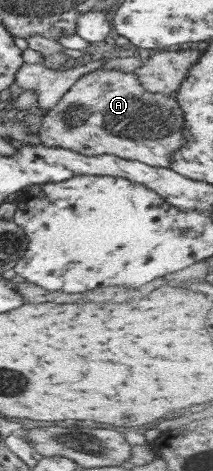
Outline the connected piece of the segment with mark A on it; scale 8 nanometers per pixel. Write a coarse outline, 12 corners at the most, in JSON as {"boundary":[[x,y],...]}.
{"boundary":[[133,73],[80,76],[43,112],[41,144],[64,148],[68,126],[90,124],[138,144],[96,144],[168,168],[184,146],[176,100]]}

